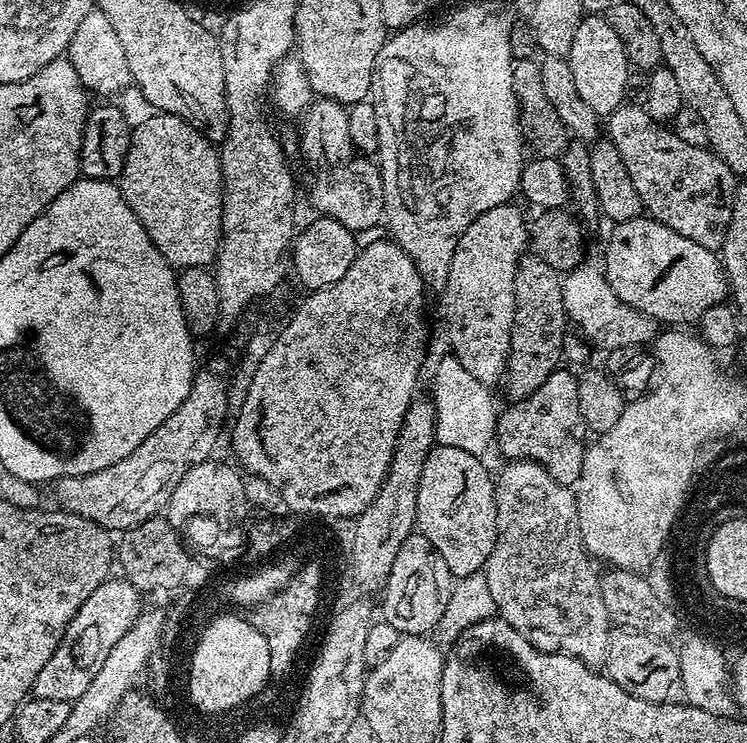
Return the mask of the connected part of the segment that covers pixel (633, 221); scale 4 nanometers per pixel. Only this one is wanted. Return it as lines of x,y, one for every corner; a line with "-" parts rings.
647,214
630,218
630,222
612,224
610,230
602,271
614,294
626,306
634,306
634,310
664,326
692,326
706,310
725,303
730,292
728,277
713,249
674,234
670,226
662,226
662,222

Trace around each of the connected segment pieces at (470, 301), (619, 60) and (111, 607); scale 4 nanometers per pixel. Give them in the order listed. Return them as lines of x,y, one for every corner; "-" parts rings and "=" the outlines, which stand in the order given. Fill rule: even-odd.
506,203
484,211
470,222
470,226
466,226
466,234
458,238
454,258
450,262
450,274
442,293
444,324
448,327
448,340
452,343
450,352
458,358
458,362
462,362
462,366
466,366
466,371
478,378
478,382
489,386
496,386
499,380
501,383
508,370
510,334
514,326
514,274
529,244
529,221
524,221
514,204
=
588,14
574,34
574,46
570,46
566,57
575,85
583,101
600,118
606,118
619,104
625,103
624,91
630,71
628,55
622,46
622,38
614,34
614,26
603,15
=
109,578
82,602
82,610
74,614
62,642
58,642
58,650
50,654
50,662
42,666
41,673
34,682
31,695
35,699
54,698
69,702
82,698
86,694
86,686
94,682
94,674
102,670
102,662
106,662
114,646
118,646
122,636
134,626
142,611
142,594
128,580

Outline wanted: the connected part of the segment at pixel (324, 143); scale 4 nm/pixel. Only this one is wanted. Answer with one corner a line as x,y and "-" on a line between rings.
317,99
299,125
300,153
312,171
312,204
321,216
329,216
351,232
359,233
384,220
384,183
380,169
367,155
356,151
350,138
348,109
336,100

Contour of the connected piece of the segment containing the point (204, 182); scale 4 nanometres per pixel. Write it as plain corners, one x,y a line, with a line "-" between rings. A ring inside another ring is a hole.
169,112
151,115
132,129
130,154
126,156
126,166
118,181
120,192
126,198
130,210
134,210
138,222
142,222
146,234
150,234
162,258
166,258
173,269
203,268
215,261
216,252
220,249
224,206
220,153
217,145
207,140
197,128
190,126
190,122

